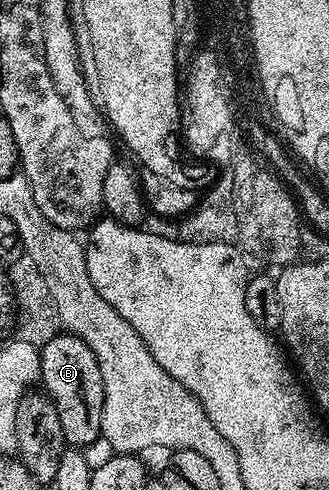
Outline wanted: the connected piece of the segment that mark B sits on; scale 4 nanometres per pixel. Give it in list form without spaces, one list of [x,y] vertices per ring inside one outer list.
[[[58,334],[51,341],[39,348],[40,372],[42,391],[53,402],[57,410],[57,418],[61,418],[61,430],[65,434],[68,445],[76,449],[86,449],[86,444],[91,444],[102,437],[101,410],[105,406],[105,386],[101,382],[101,366],[97,366],[97,358],[93,350],[79,336]]]

